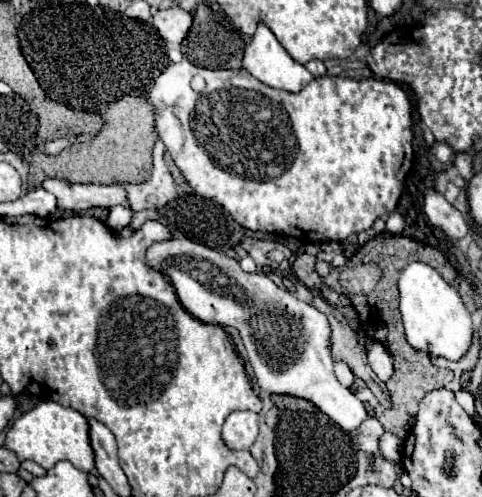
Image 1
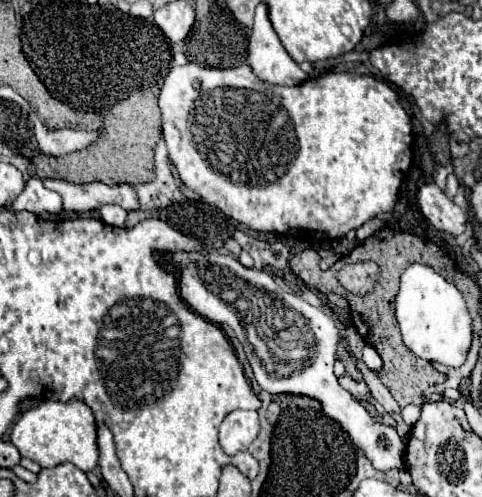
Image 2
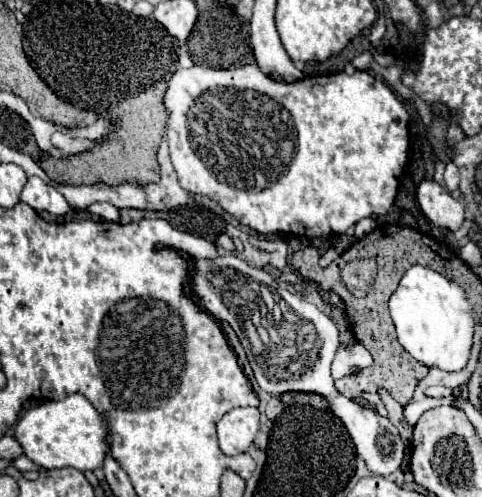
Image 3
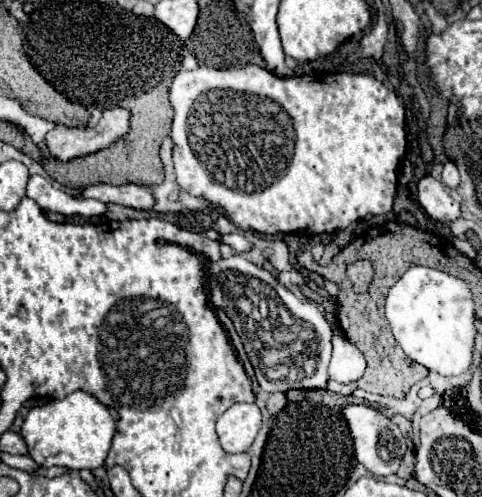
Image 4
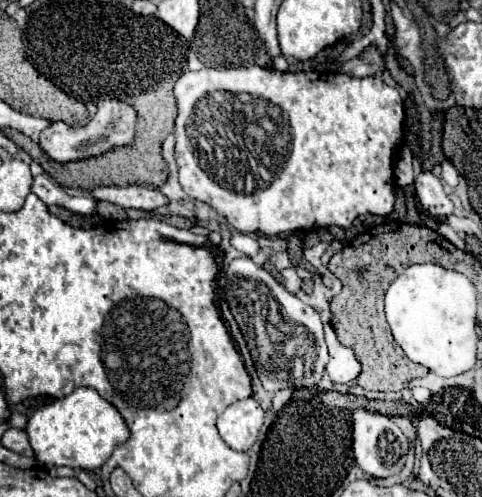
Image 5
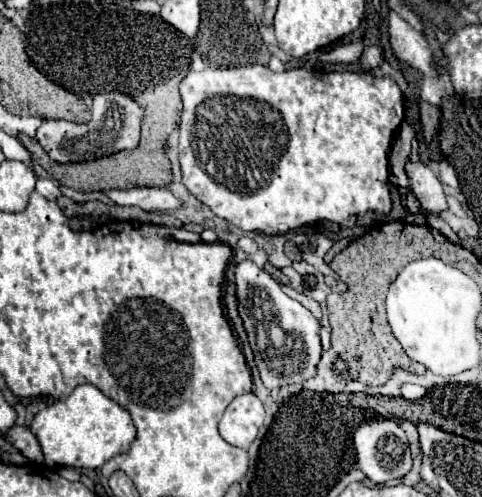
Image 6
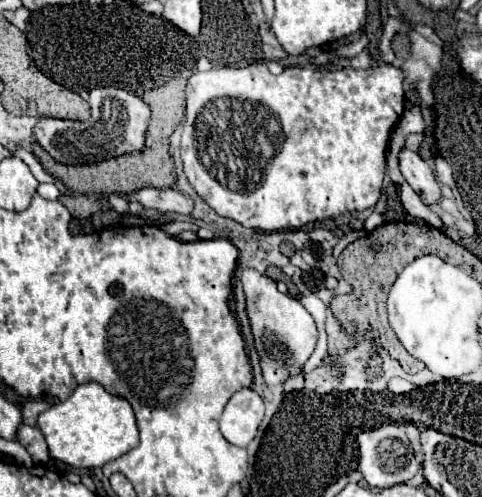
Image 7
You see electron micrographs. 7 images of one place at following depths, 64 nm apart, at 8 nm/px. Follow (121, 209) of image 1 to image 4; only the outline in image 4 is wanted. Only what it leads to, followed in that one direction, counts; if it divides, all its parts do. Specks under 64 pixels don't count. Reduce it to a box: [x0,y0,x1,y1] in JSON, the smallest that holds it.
[26,176,106,216]

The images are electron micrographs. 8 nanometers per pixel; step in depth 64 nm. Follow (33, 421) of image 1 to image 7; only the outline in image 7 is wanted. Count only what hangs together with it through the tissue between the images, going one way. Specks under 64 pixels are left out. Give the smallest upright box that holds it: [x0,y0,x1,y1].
[38,382,138,468]

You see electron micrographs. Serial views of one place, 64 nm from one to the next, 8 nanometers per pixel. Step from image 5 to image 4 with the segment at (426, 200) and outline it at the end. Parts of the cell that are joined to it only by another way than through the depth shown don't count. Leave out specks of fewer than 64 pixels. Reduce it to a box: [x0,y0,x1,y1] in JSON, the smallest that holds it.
[418,176,460,224]

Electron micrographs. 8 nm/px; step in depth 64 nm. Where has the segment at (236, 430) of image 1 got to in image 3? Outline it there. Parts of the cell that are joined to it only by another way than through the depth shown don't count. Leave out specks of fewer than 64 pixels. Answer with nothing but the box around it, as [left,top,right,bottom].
[218,408,260,456]

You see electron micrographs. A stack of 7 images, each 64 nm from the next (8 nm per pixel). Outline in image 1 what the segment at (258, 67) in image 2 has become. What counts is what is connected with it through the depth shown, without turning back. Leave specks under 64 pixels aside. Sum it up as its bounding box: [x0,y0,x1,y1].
[244,24,314,94]

